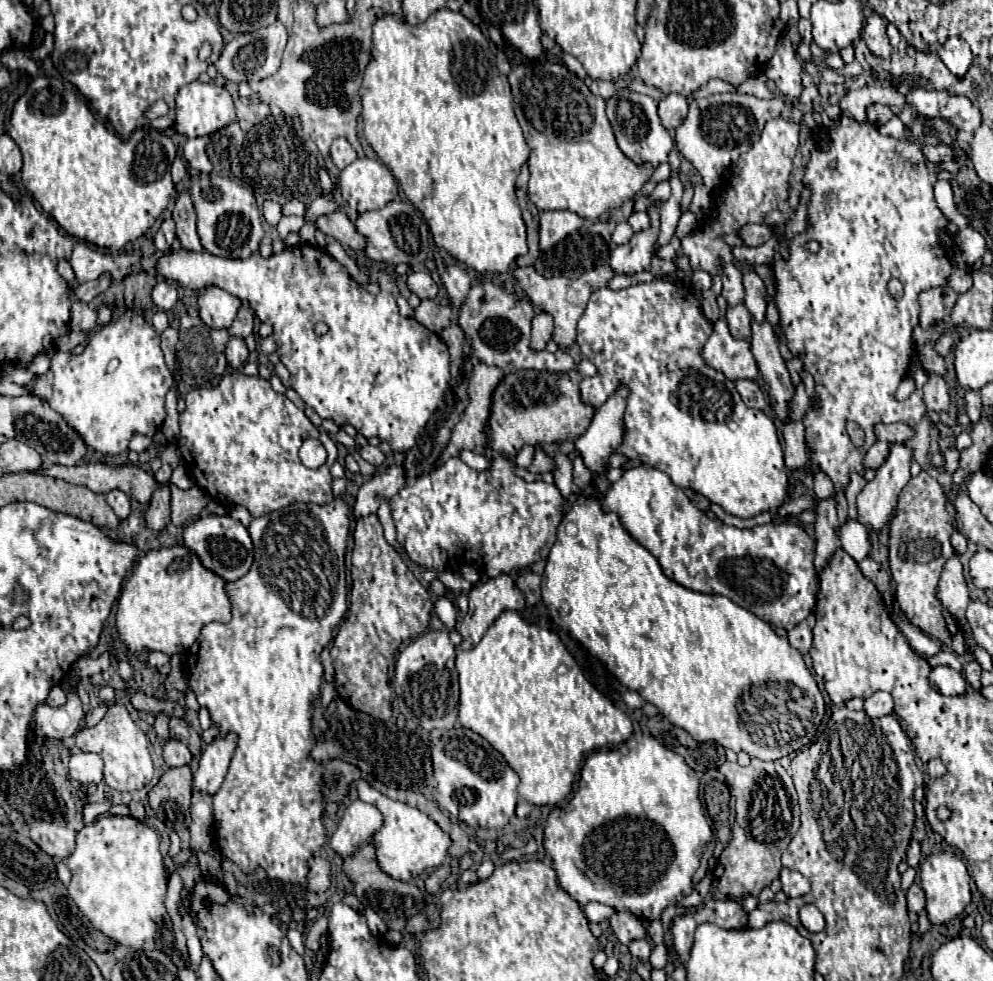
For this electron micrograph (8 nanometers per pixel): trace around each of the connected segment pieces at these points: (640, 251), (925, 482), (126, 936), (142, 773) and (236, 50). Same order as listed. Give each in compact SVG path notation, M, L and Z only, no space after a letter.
M656 207L656 211L648 211L648 215L652 219L650 229L634 235L628 245L620 245L612 251L610 265L612 265L614 273L634 275L634 273L642 273L648 269L650 257L652 257L652 245L658 237L658 227L660 227L658 207Z
M920 471L920 475L912 477L902 489L894 517L890 519L890 569L896 581L896 601L912 625L922 629L926 635L940 639L958 655L964 655L964 633L952 613L938 599L942 567L946 559L954 555L950 545L952 529L954 525L946 511L946 493L942 485L926 471Z
M102 815L96 823L84 827L76 835L76 849L66 859L66 865L72 873L72 881L68 887L70 897L74 899L82 915L86 915L98 931L102 931L104 935L108 935L110 939L114 939L124 947L142 947L144 941L154 939L156 921L166 915L164 897L166 897L168 877L162 865L162 855L158 845L160 843L158 843L156 831L142 825L138 819Z
M124 705L108 707L102 721L90 729L76 733L76 745L80 751L90 751L102 757L104 761L104 781L116 791L138 791L152 779L152 757L148 750L149 741Z
M276 21L264 29L256 29L252 33L238 33L222 51L216 67L218 71L234 83L242 83L242 81L250 81L250 79L264 79L268 75L274 75L280 67L280 59L282 59L282 51L286 47L286 39L288 39L288 31L286 27Z

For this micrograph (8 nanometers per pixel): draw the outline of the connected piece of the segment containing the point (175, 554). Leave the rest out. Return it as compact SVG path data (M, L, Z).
M174 545L150 551L136 563L118 601L116 629L132 655L142 651L174 655L180 649L188 649L206 623L228 619L230 603L224 593L224 581L212 571L204 571L192 551Z

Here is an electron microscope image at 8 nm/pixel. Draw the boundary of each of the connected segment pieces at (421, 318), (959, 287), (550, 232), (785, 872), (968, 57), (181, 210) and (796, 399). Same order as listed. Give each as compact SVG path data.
M424 299L414 311L414 319L422 323L428 331L442 333L452 323L452 309L440 305L434 299Z
M958 268L952 275L949 285L957 294L963 294L972 287L972 278L967 270Z
M542 211L540 213L540 249L546 251L548 247L562 241L566 235L582 227L582 217L572 211Z
M788 867L780 871L780 881L782 881L782 891L786 893L786 897L802 897L810 891L808 879L802 873L792 871Z
M948 37L946 43L942 43L938 49L938 57L954 75L964 75L968 67L974 63L974 55L968 43L960 37Z
M180 195L176 199L174 205L174 221L176 221L176 237L180 239L182 247L186 251L194 251L194 253L202 253L204 247L200 243L200 237L196 233L196 213L192 207L192 199L190 195Z
M800 382L794 391L792 401L790 401L790 415L794 415L796 419L802 419L806 407L808 407L808 395L806 395L803 383Z

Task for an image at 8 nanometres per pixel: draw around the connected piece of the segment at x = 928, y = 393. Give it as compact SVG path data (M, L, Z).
M930 373L930 381L924 385L924 403L930 411L936 413L950 409L950 395L948 395L946 381L942 377Z

